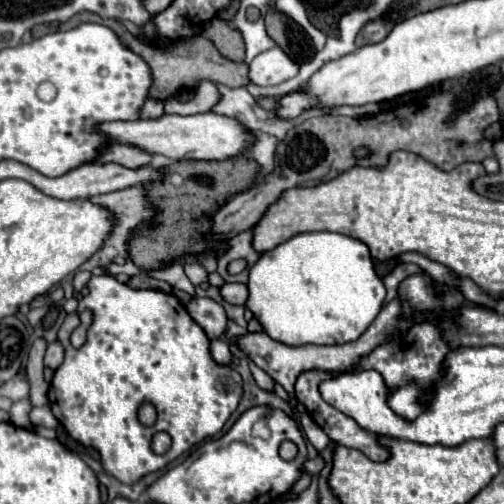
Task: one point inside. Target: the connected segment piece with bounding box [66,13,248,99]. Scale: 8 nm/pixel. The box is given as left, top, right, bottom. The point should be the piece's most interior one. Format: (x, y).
(183, 64)

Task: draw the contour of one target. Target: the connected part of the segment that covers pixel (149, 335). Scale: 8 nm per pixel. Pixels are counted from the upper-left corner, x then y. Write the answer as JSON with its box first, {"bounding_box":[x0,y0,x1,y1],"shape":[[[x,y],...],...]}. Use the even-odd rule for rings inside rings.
{"bounding_box":[48,275,242,483],"shape":[[[112,275],[92,277],[88,281],[88,295],[78,303],[78,311],[92,311],[88,339],[80,349],[72,349],[68,337],[80,325],[78,315],[66,315],[58,329],[58,341],[64,347],[64,361],[56,369],[48,399],[56,419],[64,425],[68,435],[84,447],[94,447],[100,453],[102,467],[120,483],[136,483],[142,475],[152,473],[174,461],[192,445],[216,435],[228,417],[236,411],[242,397],[242,379],[232,367],[214,363],[208,351],[208,337],[188,315],[186,307],[172,295],[158,289],[132,289]],[[150,401],[158,409],[158,425],[144,427],[138,421],[138,407]],[[166,431],[172,437],[172,447],[164,455],[154,455],[150,449],[152,435]]]}

